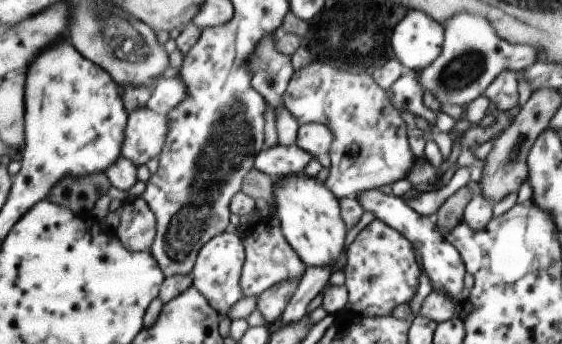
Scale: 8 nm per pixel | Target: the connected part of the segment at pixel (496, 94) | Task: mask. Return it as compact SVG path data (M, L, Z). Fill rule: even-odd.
M505 70L500 72L484 90L484 96L490 101L492 107L502 112L518 105L517 81L514 72Z

